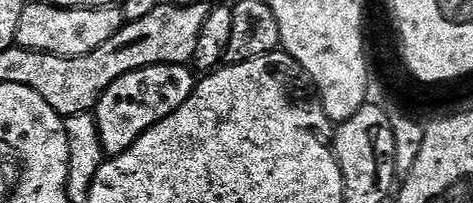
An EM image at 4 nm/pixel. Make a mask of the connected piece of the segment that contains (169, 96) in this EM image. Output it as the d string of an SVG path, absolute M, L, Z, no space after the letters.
M153 65L120 75L104 95L93 114L98 120L102 152L107 158L118 157L156 123L168 119L192 95L196 77L186 65Z

